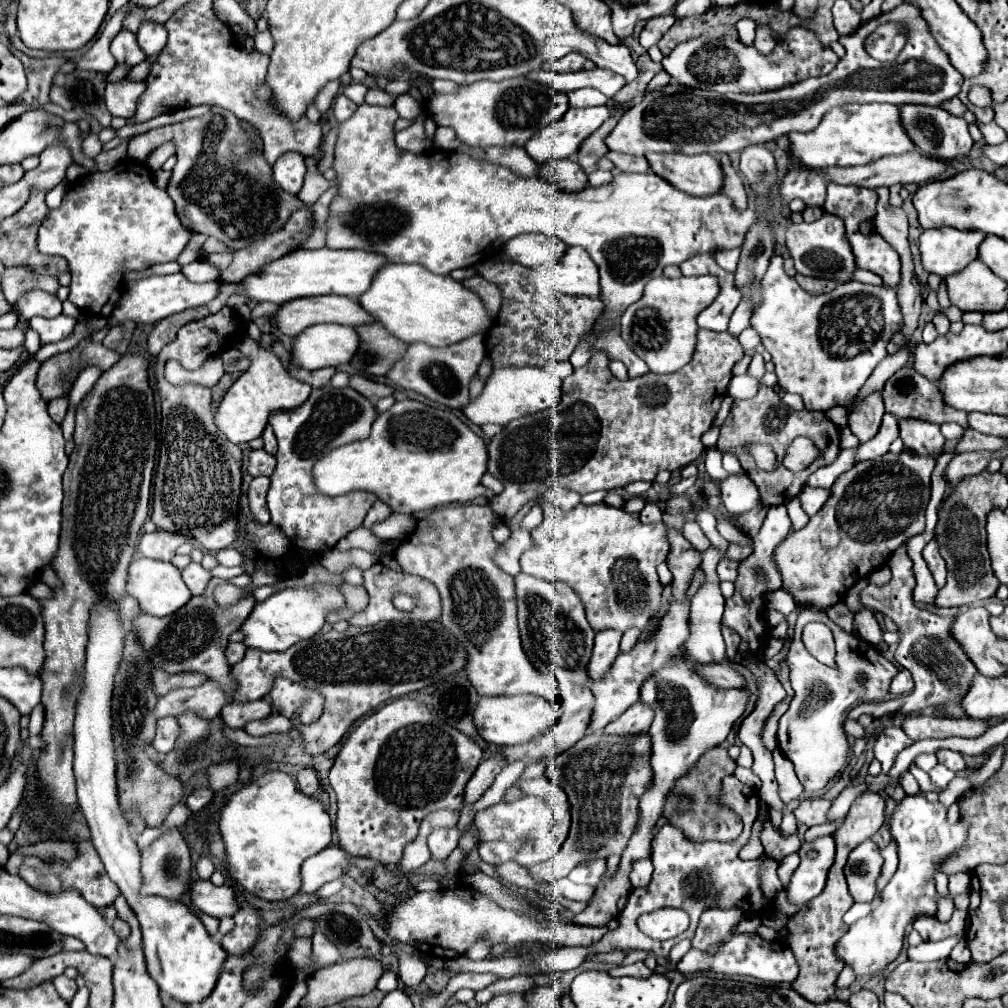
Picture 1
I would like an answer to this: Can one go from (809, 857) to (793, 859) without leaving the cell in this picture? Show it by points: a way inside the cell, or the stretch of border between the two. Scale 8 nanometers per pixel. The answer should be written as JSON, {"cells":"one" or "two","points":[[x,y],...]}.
{"cells":"two","points":[[785,889],[789,886],[789,881],[792,879],[792,876],[794,875],[796,868],[798,868],[798,866],[800,865],[800,855],[798,853]]}

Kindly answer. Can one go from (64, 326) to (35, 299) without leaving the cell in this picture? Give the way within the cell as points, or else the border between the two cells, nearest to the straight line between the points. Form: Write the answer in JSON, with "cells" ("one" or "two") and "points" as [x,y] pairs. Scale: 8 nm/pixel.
{"cells":"two","points":[[28,322],[33,317],[36,316],[55,318],[56,316],[63,314]]}

